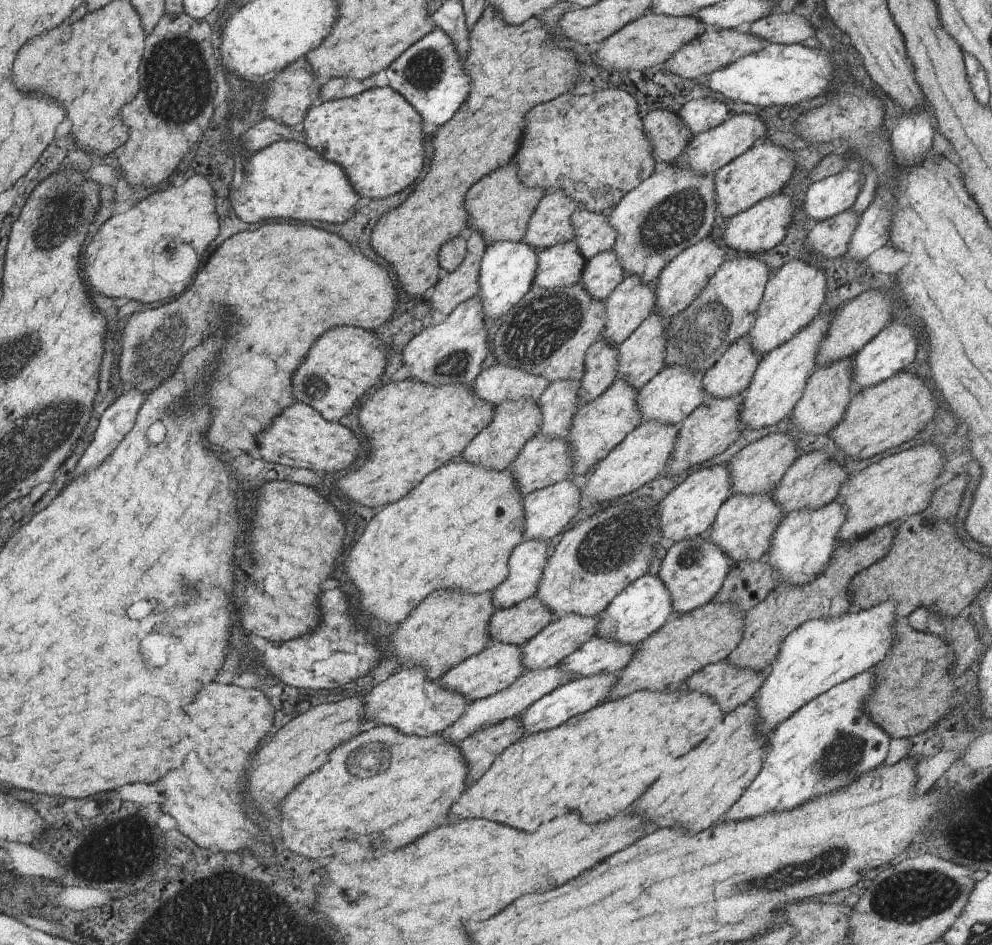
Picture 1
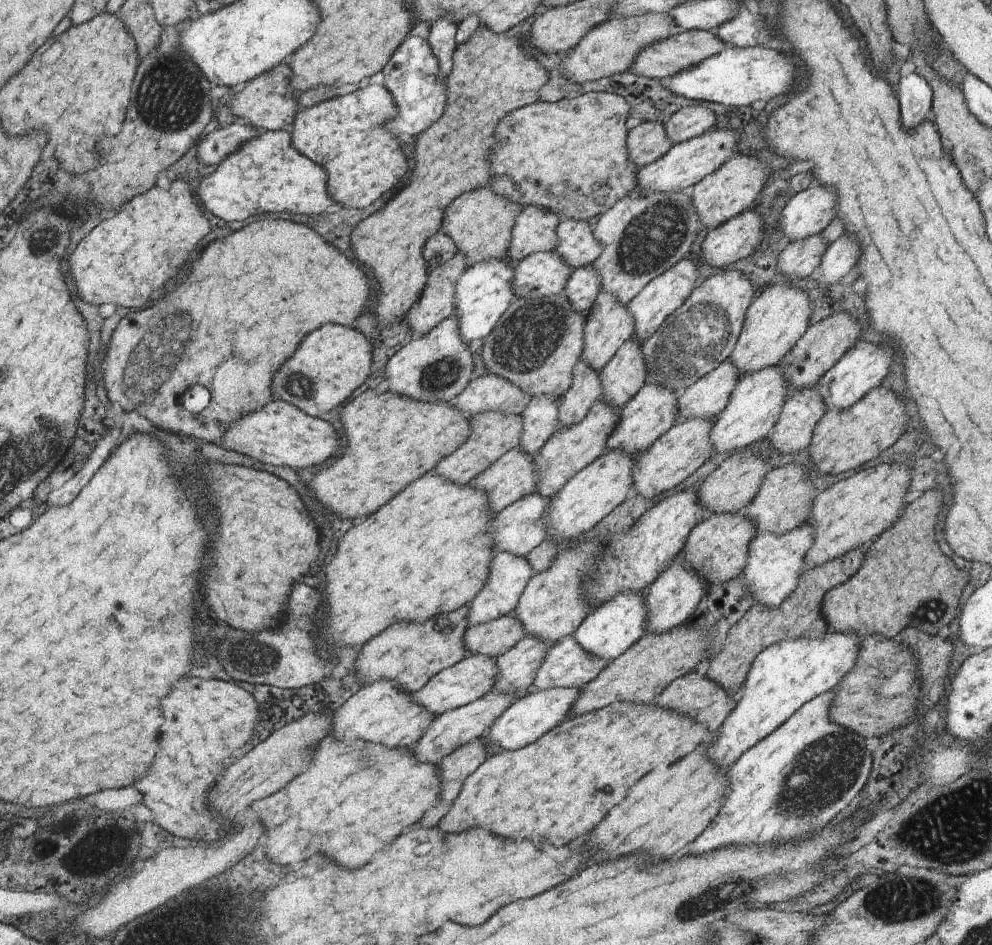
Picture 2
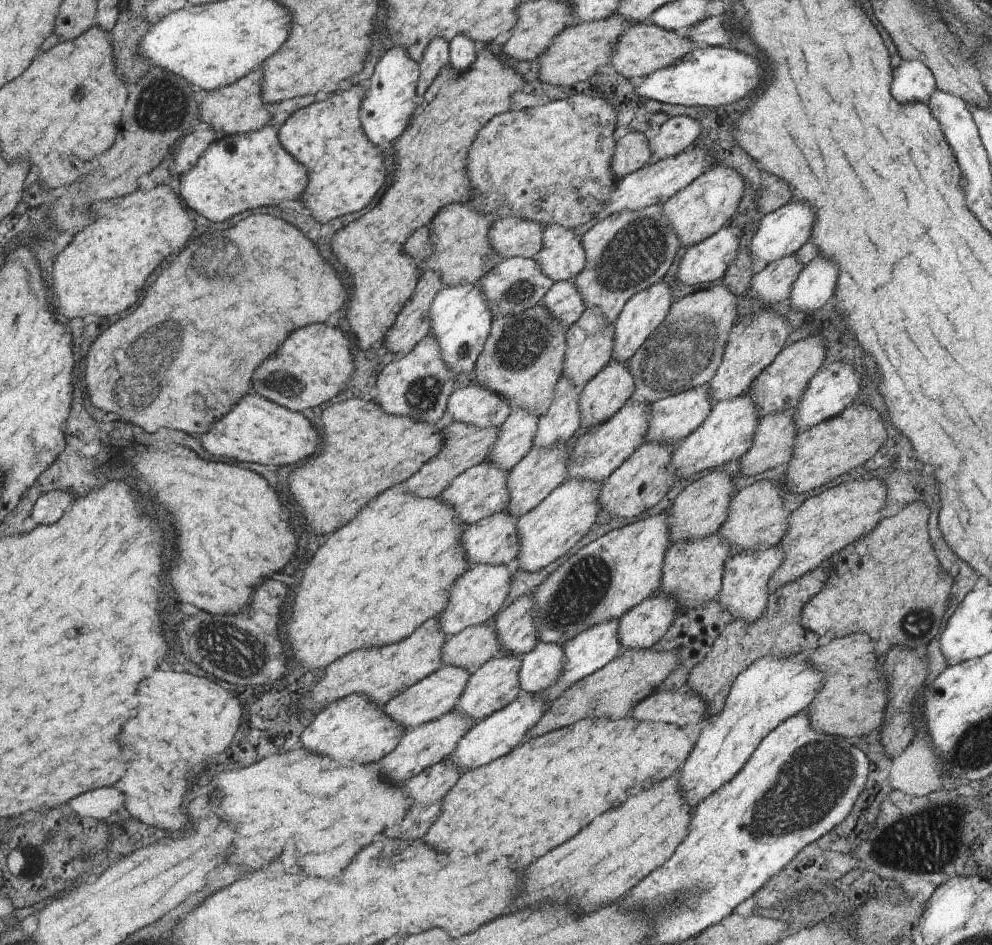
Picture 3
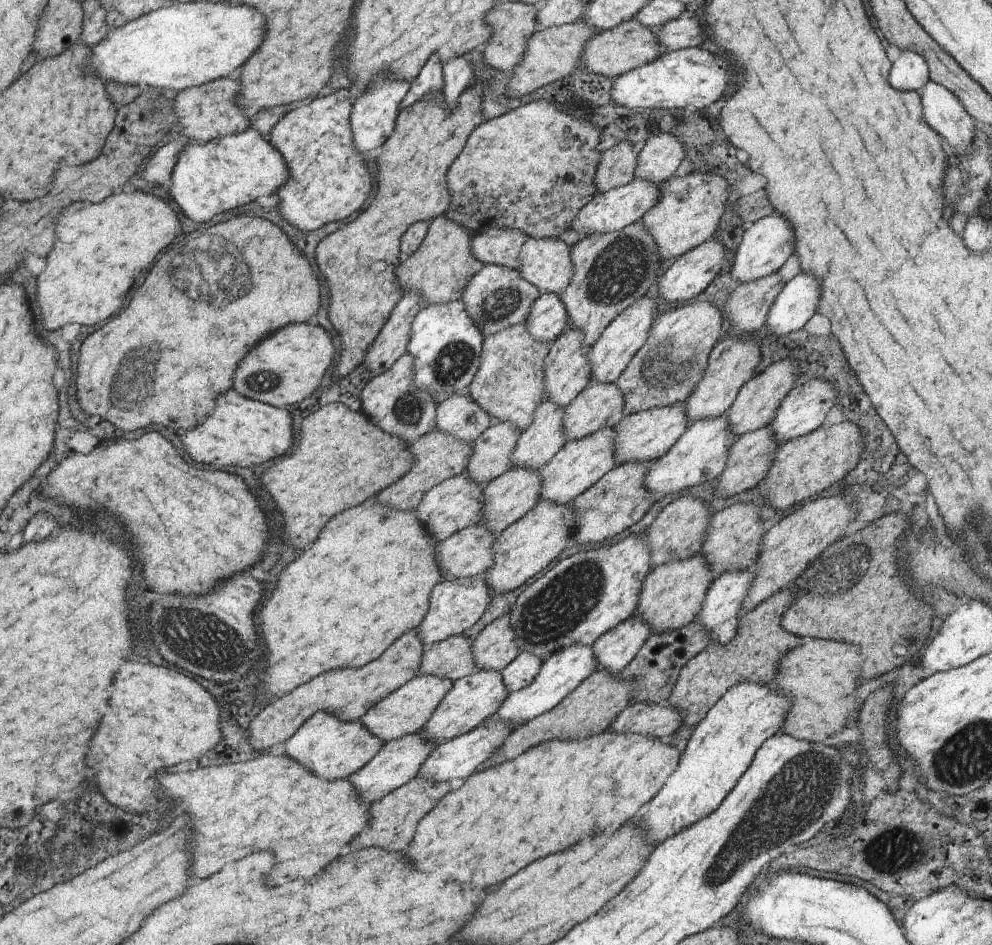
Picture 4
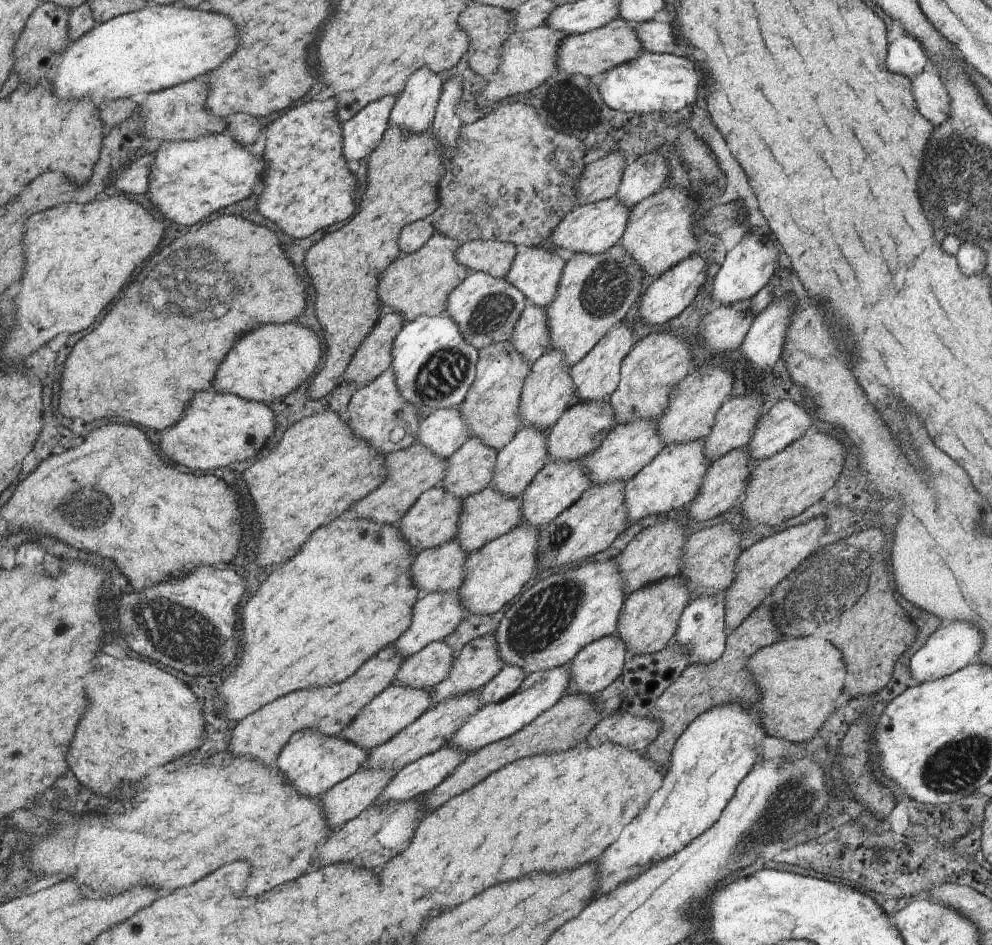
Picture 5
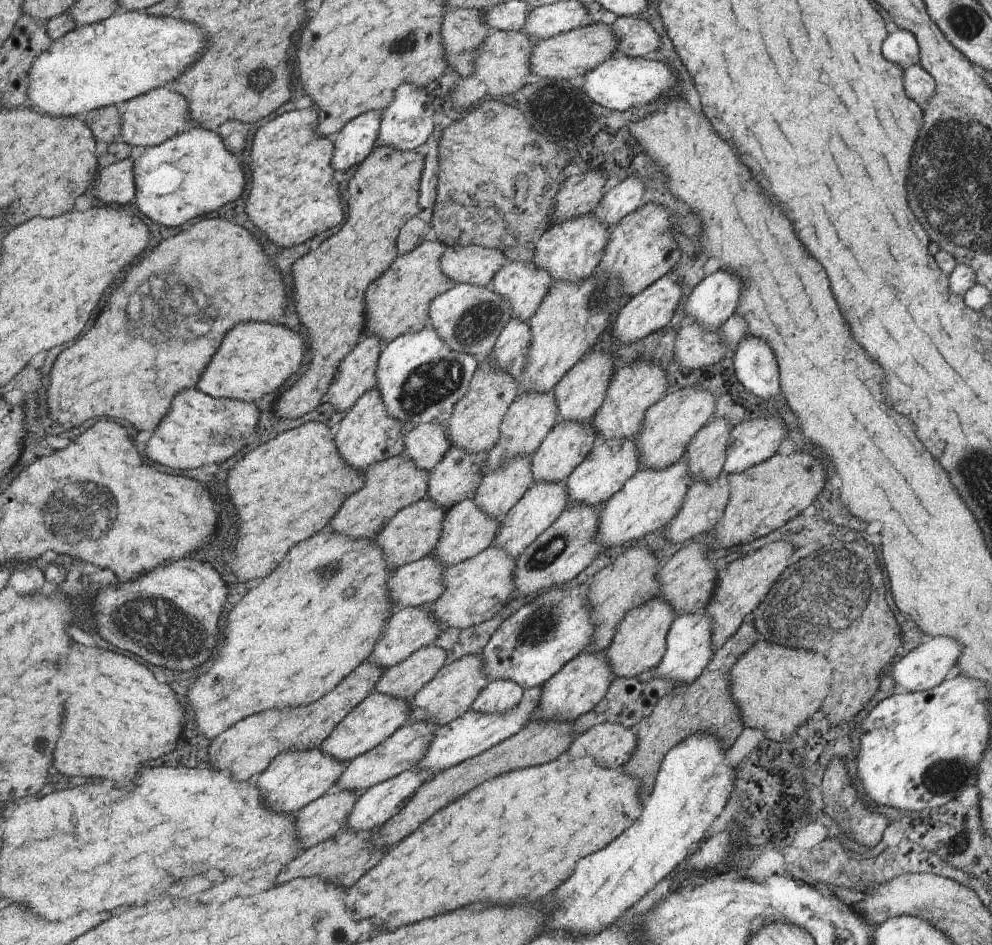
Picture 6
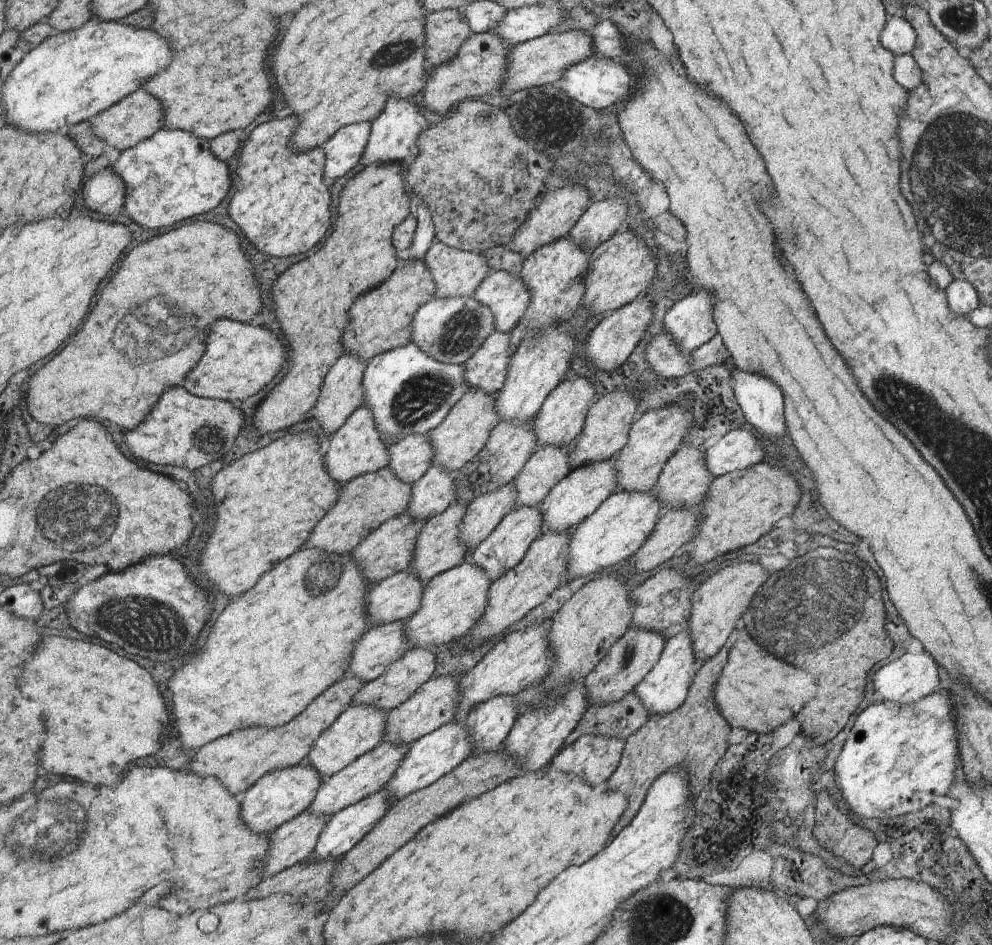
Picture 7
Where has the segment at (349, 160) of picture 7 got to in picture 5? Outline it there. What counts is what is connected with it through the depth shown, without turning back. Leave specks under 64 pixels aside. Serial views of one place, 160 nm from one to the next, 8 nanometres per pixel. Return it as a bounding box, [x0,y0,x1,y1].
[342,96,398,160]

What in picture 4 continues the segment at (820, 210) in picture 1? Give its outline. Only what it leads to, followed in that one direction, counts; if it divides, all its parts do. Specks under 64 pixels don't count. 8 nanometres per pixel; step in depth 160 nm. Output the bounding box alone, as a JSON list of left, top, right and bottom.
[727,214,795,283]

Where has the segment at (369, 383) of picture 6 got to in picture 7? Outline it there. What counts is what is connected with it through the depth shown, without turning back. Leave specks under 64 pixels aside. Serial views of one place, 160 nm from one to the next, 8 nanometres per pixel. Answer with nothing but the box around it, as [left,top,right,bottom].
[308,353,368,434]

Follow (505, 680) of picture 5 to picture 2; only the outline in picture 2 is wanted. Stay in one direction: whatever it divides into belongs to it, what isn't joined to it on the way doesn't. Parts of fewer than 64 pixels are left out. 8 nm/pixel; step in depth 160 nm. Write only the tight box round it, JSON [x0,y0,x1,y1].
[533,635,608,691]

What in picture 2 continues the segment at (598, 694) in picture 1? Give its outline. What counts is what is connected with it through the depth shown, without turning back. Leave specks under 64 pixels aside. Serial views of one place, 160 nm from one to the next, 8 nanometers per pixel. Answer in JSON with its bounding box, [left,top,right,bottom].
[482,687,580,756]

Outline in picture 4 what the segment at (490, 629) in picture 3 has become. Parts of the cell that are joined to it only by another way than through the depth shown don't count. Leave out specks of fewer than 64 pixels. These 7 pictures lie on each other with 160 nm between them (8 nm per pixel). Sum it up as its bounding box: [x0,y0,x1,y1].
[420,635,474,682]

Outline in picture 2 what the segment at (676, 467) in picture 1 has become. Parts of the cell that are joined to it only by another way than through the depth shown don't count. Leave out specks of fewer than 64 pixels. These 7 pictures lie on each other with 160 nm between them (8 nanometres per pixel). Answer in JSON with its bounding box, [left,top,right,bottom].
[633,416,718,498]

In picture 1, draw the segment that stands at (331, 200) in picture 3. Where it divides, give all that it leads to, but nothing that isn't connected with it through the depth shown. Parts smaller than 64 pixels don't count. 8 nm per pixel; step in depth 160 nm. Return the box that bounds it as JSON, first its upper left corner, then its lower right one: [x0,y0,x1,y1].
[303,86,426,200]

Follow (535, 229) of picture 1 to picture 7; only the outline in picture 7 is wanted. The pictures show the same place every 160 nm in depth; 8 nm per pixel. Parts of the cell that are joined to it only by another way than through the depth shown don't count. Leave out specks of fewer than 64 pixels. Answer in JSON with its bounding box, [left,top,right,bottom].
[423,243,492,297]

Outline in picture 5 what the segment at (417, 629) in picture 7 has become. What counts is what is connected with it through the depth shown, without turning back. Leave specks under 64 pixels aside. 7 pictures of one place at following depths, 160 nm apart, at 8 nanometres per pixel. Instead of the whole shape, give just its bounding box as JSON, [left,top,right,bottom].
[458,523,540,617]

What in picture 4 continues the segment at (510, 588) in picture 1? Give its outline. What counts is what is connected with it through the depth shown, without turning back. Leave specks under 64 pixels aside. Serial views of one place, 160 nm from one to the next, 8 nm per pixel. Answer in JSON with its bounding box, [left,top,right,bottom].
[419,576,493,646]

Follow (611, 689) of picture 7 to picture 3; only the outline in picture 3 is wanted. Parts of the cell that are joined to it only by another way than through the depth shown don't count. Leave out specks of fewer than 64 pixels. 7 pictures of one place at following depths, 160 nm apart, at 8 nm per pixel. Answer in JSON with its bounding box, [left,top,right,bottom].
[660,533,732,609]

